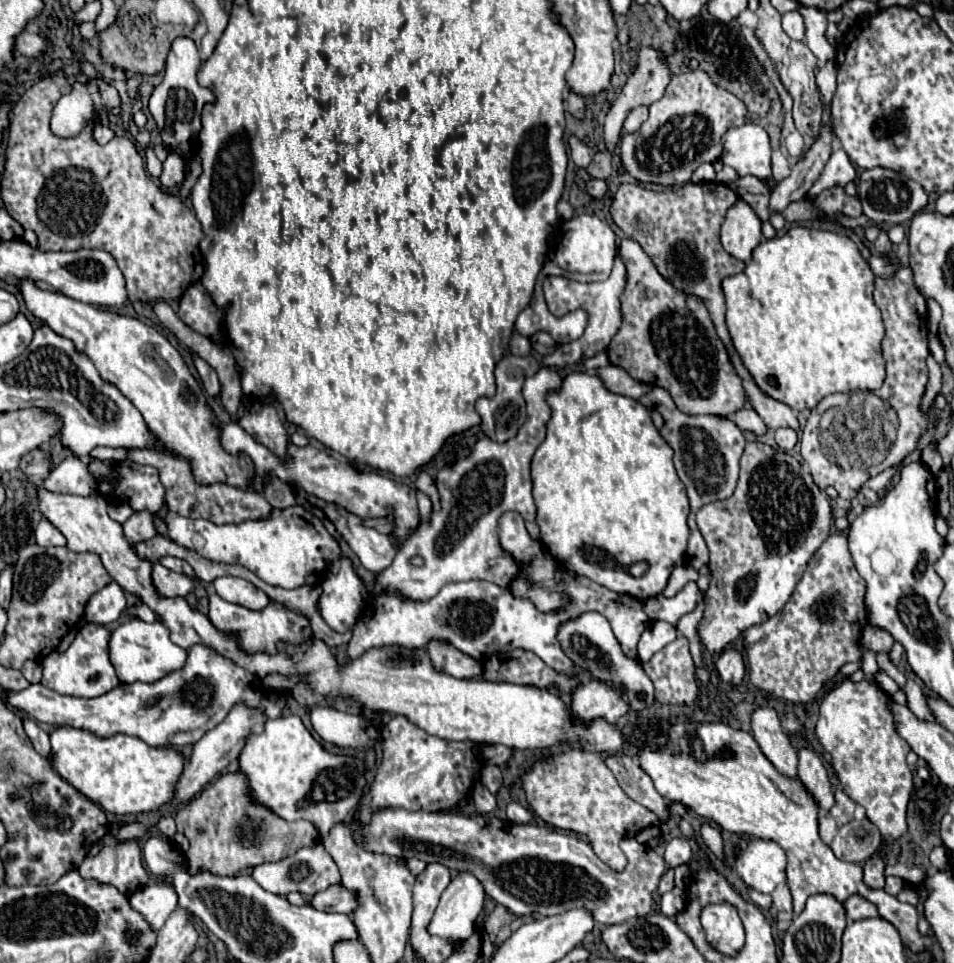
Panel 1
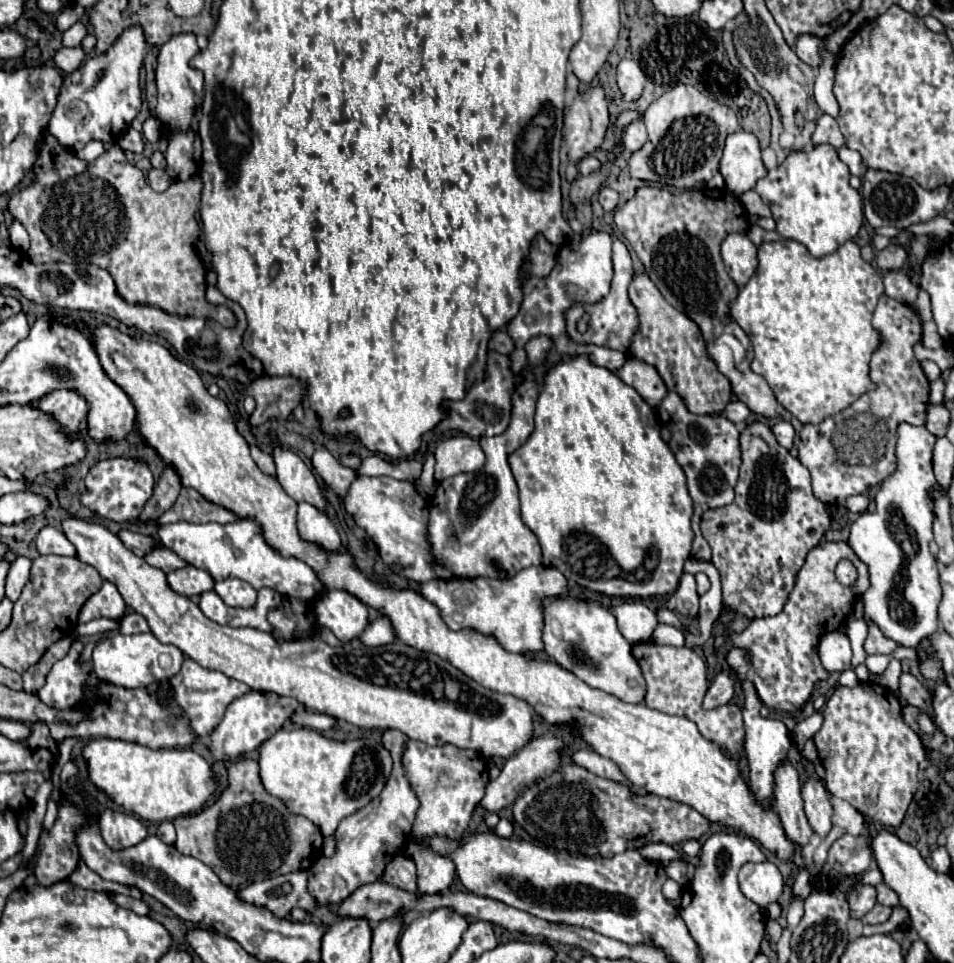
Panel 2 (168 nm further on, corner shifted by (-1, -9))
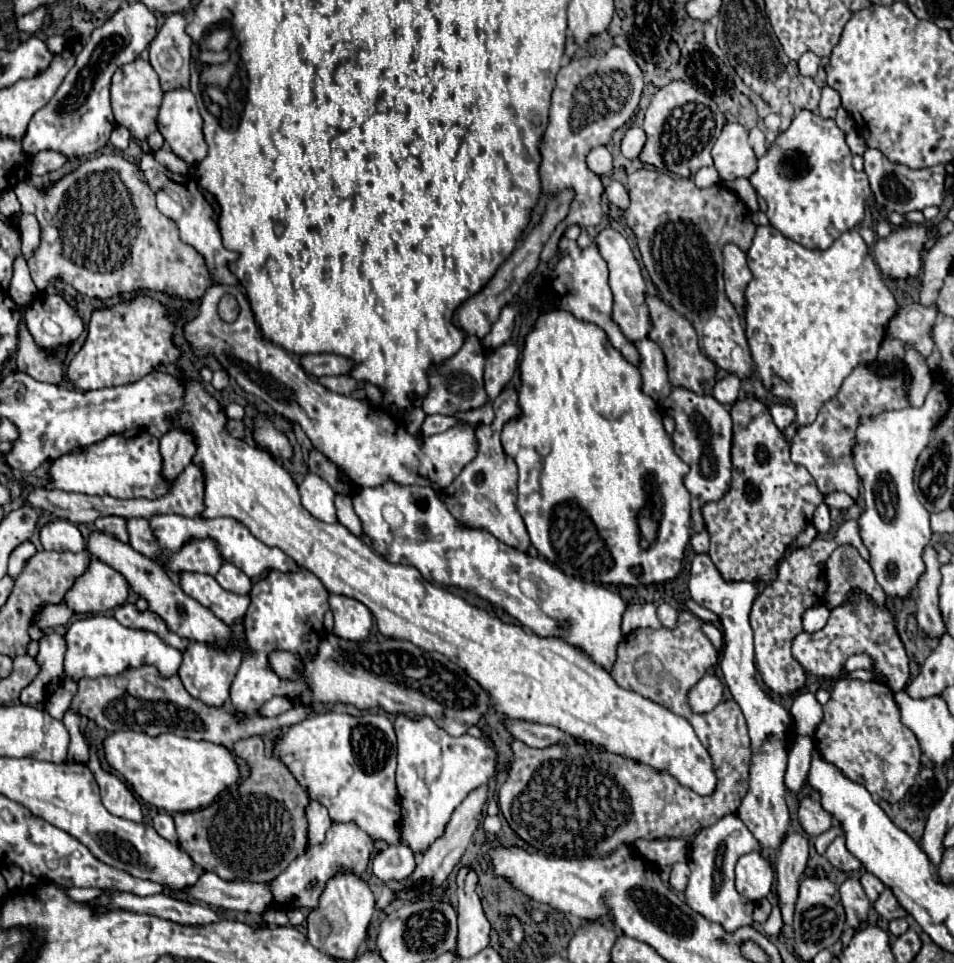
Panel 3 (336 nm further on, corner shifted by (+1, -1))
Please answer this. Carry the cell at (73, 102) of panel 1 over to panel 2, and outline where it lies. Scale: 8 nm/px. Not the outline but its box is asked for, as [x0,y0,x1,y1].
[46,25,148,151]

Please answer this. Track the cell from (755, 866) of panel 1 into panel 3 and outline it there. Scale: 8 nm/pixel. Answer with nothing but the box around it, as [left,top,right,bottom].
[736,853,774,901]

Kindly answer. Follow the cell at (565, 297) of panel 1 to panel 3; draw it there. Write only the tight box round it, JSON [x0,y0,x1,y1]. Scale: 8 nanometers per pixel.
[596,227,652,343]

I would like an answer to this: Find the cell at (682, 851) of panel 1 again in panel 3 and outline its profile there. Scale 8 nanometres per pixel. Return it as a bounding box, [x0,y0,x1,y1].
[670,863,690,891]

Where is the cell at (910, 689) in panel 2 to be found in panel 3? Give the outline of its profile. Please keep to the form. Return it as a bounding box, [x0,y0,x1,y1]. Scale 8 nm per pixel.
[792,593,910,691]

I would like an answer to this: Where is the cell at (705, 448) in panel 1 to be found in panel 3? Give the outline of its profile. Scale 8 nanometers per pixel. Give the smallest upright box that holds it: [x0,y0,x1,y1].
[662,387,732,533]

